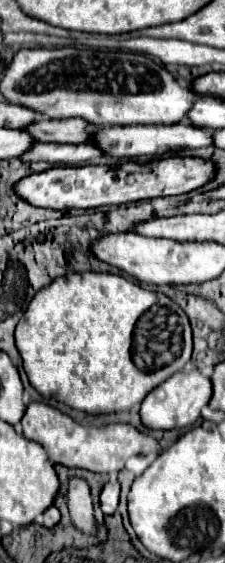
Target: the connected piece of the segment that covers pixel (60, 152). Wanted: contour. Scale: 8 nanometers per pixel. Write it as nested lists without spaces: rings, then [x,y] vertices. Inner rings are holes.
[[[36,144],[30,152],[22,156],[22,160],[44,160],[50,164],[82,164],[104,156],[108,156],[104,150],[98,150],[98,146],[90,144]]]

